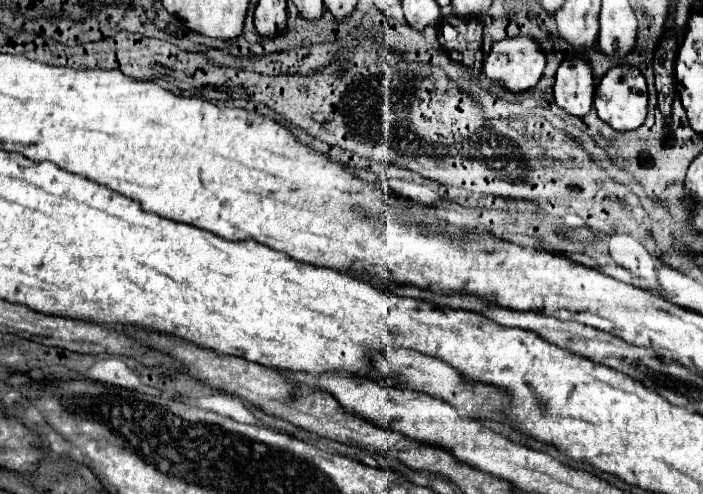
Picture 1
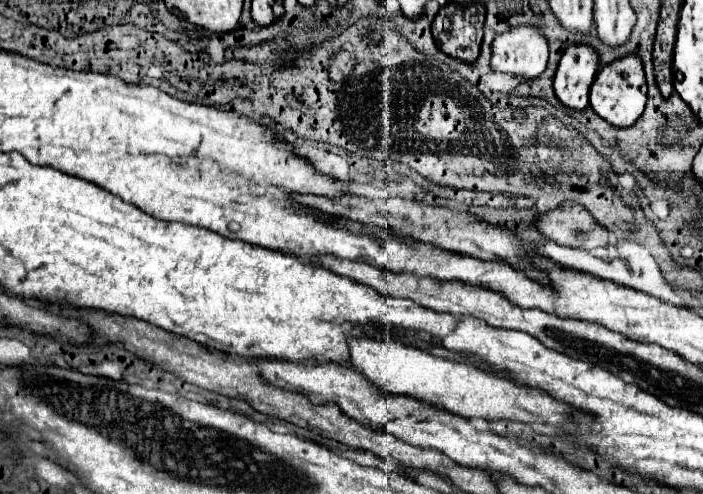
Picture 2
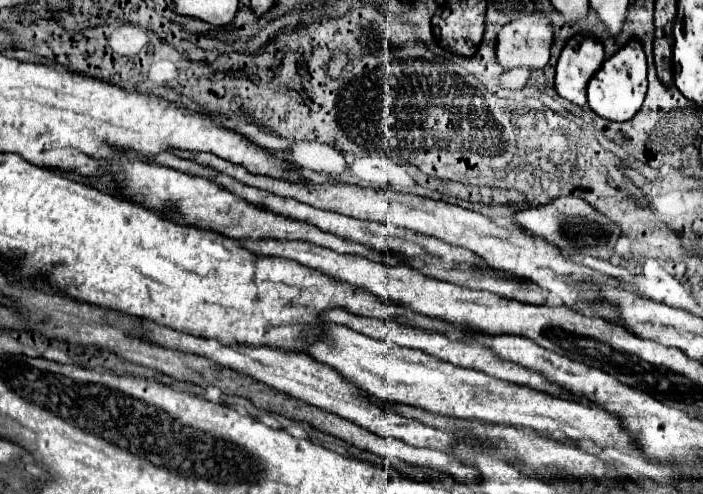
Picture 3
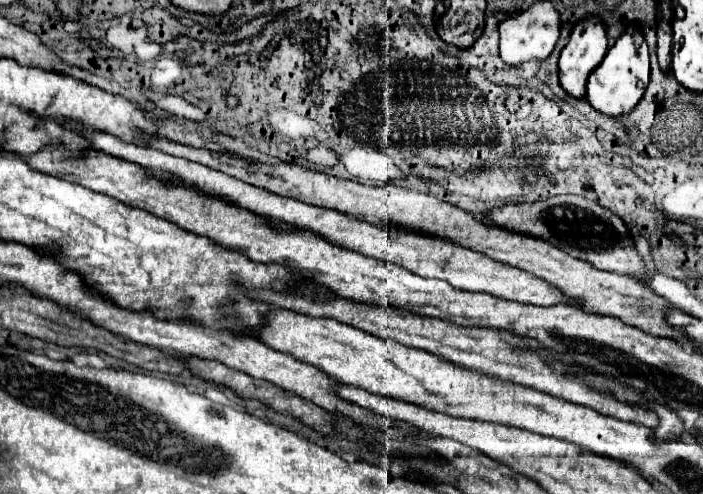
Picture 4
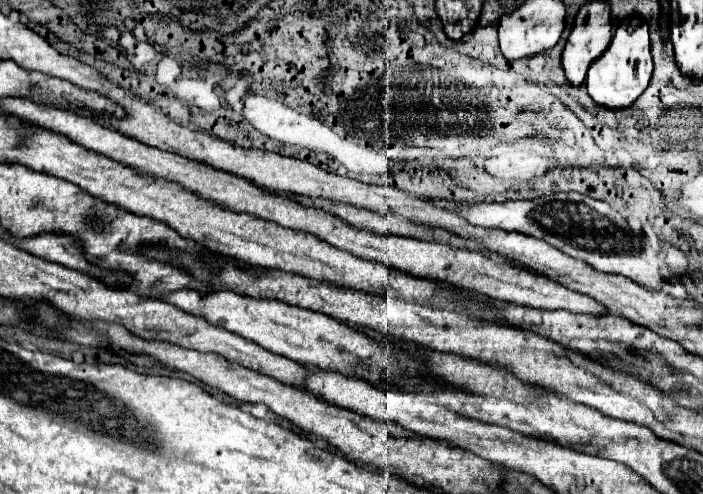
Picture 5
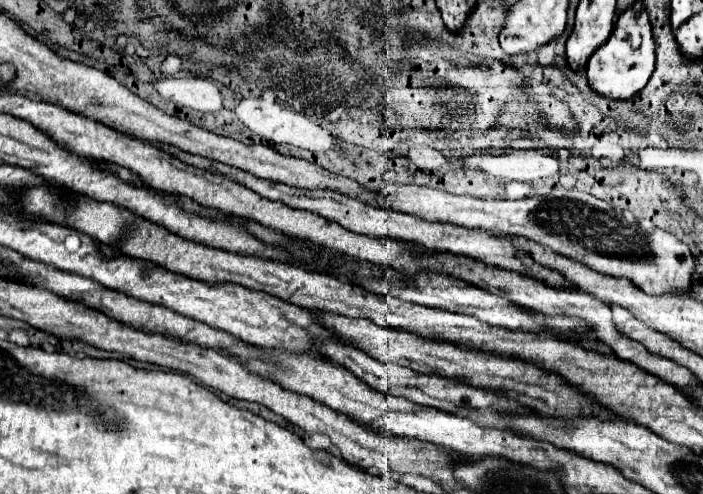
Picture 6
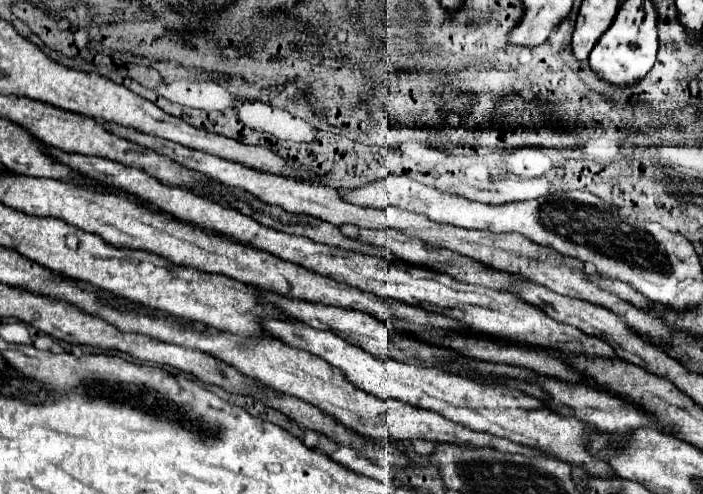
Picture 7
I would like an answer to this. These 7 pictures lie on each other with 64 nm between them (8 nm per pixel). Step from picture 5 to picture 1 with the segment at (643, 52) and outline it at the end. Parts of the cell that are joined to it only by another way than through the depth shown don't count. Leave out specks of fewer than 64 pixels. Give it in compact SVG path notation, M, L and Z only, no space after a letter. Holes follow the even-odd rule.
M620 64L612 66L596 84L594 92L594 108L598 116L612 126L614 130L626 132L638 128L646 118L646 104L648 104L648 92L646 92L646 80L638 66L632 64Z

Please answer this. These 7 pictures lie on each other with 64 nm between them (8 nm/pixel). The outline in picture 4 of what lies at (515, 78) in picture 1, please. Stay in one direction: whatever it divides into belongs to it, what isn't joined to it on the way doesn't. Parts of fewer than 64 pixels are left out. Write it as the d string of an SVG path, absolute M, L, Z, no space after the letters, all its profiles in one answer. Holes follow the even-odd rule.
M534 2L528 10L508 16L506 20L500 22L500 56L506 64L518 66L528 60L546 60L550 52L554 50L562 30L562 20L560 12L554 8L552 2Z

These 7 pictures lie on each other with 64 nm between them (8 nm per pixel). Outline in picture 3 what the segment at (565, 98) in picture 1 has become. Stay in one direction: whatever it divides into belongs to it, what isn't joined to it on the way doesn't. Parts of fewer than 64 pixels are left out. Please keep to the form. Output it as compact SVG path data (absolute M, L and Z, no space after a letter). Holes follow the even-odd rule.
M578 32L564 46L556 66L556 92L578 104L586 104L586 86L604 62L604 46L590 32Z

